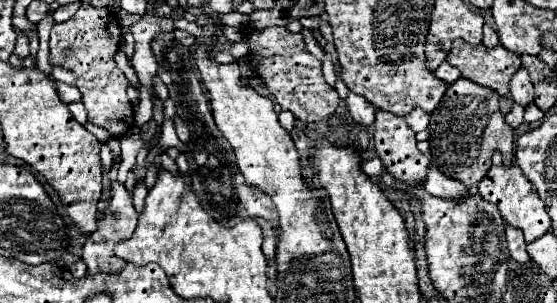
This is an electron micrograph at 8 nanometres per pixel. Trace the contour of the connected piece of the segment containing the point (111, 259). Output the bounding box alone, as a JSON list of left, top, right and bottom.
[81,183,137,275]

